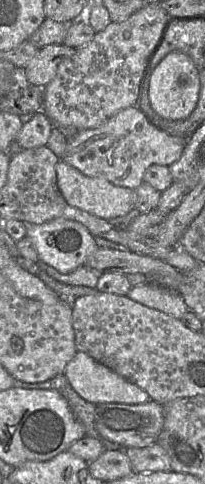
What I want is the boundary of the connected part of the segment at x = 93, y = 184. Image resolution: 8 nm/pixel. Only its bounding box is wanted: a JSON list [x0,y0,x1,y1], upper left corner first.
[55,160,135,220]

